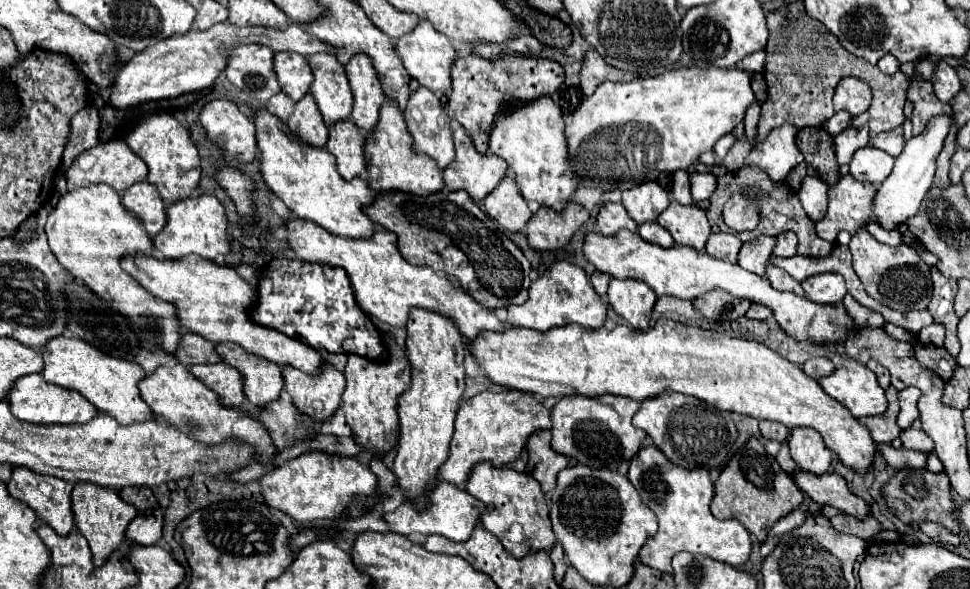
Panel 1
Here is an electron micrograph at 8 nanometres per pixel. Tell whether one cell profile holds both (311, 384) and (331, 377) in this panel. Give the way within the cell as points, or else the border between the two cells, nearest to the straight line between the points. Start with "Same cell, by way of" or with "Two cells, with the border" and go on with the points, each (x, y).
Same cell, by way of (311, 383)

